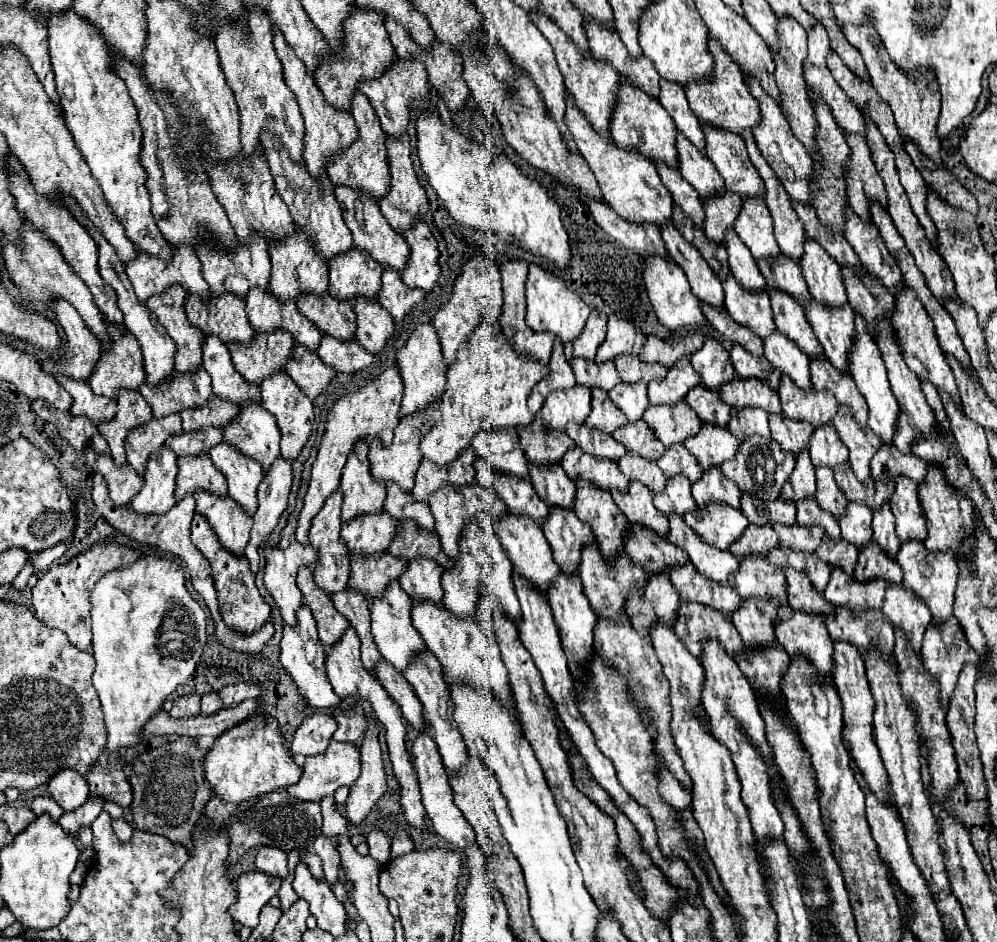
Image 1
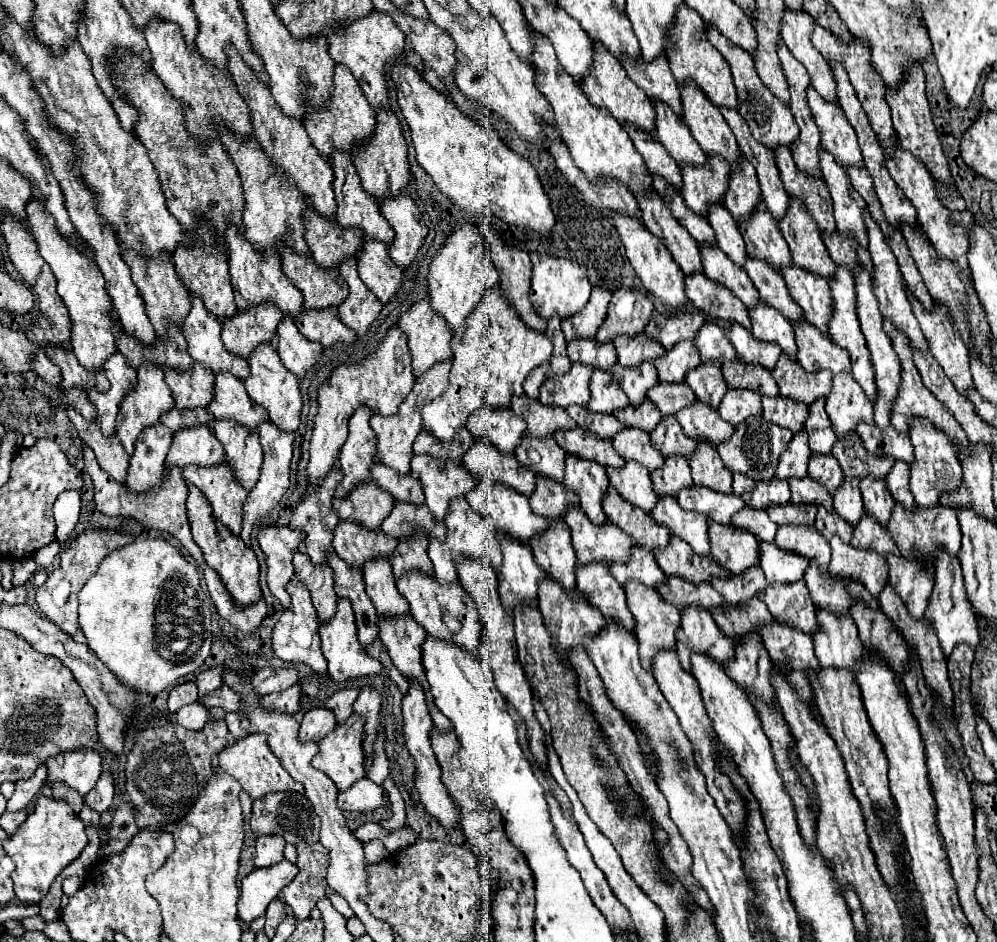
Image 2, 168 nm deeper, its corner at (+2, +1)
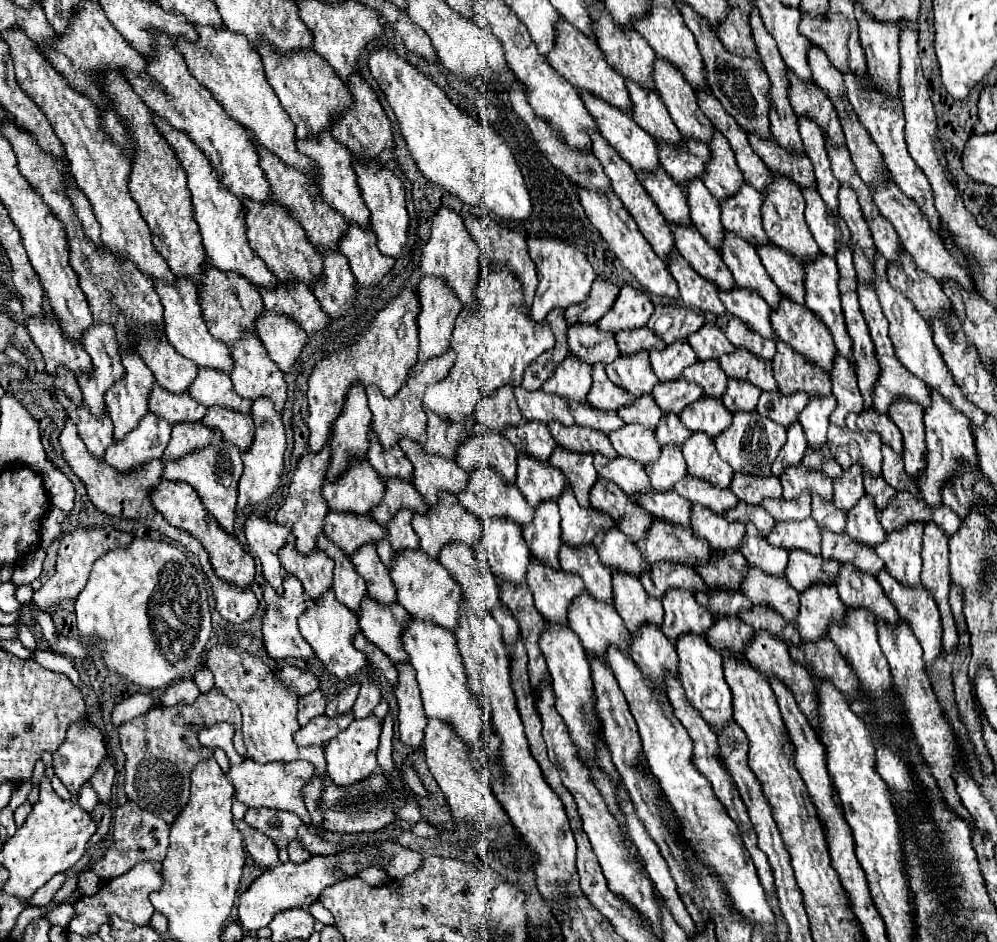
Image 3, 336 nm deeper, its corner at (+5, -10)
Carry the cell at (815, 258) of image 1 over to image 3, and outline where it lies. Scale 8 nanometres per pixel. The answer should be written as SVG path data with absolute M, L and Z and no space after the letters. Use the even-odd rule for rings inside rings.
M773 176L761 208L765 234L775 246L799 256L801 260L811 260L819 254L819 246L811 236L811 230L803 218L803 210L805 210L805 200L803 200L801 188L797 188L797 184L793 184L791 180L785 180L785 176Z

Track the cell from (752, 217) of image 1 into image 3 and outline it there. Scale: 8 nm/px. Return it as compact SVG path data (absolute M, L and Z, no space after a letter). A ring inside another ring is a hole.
M715 130L713 134L713 140L709 142L709 150L711 150L711 160L705 166L703 182L709 188L709 192L719 202L723 202L739 190L739 186L743 184L743 174L735 162L735 154L725 134L721 134L719 130Z

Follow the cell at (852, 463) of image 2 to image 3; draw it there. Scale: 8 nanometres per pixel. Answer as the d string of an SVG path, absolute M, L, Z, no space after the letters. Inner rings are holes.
M829 424L827 444L835 460L847 470L851 464L859 462L863 470L877 476L881 472L881 438L877 432L849 432L847 428L837 428Z

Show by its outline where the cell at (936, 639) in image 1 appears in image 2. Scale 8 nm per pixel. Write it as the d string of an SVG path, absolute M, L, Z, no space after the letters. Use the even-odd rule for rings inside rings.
M944 551L938 553L936 557L936 581L934 581L934 591L930 595L928 601L928 609L924 613L924 621L926 625L936 633L940 645L942 645L942 653L944 657L948 657L952 653L952 649L960 643L972 645L974 649L978 647L980 635L976 629L976 617L972 611L972 605L964 593L964 577L962 577L962 569L960 569L960 561Z

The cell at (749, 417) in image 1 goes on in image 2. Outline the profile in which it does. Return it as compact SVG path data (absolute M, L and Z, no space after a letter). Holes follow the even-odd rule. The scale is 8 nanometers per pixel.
M728 389L722 403L720 403L720 407L718 407L718 413L720 413L720 417L724 417L728 423L732 423L736 427L752 415L754 417L762 415L760 401L762 401L762 397L754 391Z

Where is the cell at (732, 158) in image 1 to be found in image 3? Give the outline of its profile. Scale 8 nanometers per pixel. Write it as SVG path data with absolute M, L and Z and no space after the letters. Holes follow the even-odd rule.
M655 58L653 82L655 82L655 90L659 92L663 104L667 106L681 136L695 138L707 144L715 128L703 116L697 104L697 96L693 88L689 88L689 82L681 76L681 72L677 72L677 68L673 68L673 64L669 64L667 60Z

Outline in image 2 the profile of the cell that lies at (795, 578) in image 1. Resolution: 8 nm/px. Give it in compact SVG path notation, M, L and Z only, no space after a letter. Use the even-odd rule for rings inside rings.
M760 543L760 567L770 585L804 579L808 565L808 559L796 557L794 553L784 553L782 549L776 549L774 543Z

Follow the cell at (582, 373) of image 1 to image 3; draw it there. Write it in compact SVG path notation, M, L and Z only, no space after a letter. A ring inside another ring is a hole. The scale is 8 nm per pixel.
M597 324L569 326L567 340L569 340L569 352L581 360L587 360L589 364L597 362L609 364L619 356L613 336L609 336L609 332L601 332Z

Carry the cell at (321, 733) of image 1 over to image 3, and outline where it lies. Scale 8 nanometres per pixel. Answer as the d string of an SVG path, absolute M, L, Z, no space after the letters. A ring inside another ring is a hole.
M345 712L337 718L327 716L315 716L307 722L307 726L299 728L295 732L295 744L297 746L313 746L333 740L341 730L345 730L353 722L353 712Z

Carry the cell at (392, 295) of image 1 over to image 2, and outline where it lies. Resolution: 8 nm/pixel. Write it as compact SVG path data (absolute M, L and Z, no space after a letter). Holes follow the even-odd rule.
M364 239L364 249L358 257L358 273L382 305L394 299L404 283L404 273L388 257L388 245L372 239Z

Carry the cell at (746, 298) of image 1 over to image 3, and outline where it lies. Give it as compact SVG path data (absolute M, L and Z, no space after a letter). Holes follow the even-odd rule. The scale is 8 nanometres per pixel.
M671 224L671 230L675 236L675 248L693 268L697 268L701 276L715 282L723 290L735 286L733 276L729 274L729 268L725 268L725 262L721 260L719 252L713 246L709 246L709 242L705 242L697 228Z

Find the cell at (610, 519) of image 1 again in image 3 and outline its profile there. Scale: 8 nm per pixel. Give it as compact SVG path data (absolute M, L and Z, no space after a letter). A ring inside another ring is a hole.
M555 446L553 456L549 458L549 464L559 468L567 476L569 484L573 486L577 502L587 508L589 506L589 490L597 482L597 472L593 468L593 456L565 452L565 448Z

